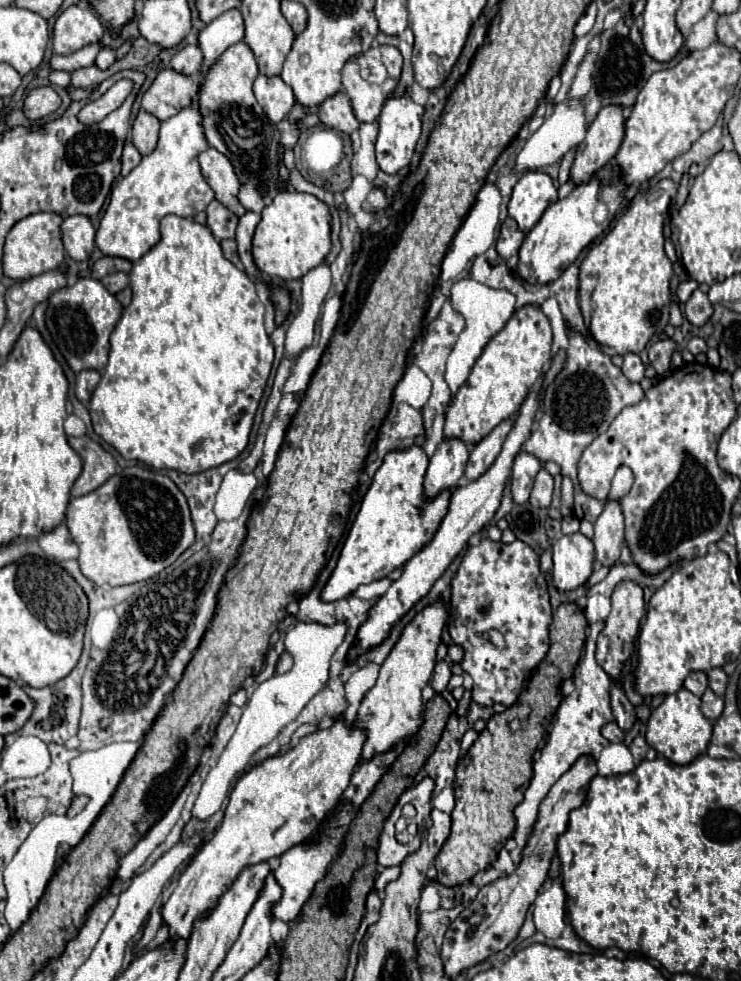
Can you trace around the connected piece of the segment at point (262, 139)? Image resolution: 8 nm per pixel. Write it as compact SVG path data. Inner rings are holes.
M246 42L230 46L218 56L204 76L198 92L198 112L202 116L202 128L208 144L226 154L236 168L240 180L240 204L246 210L260 214L270 200L288 186L278 184L278 134L254 98L252 84L256 76L258 66L250 46Z

